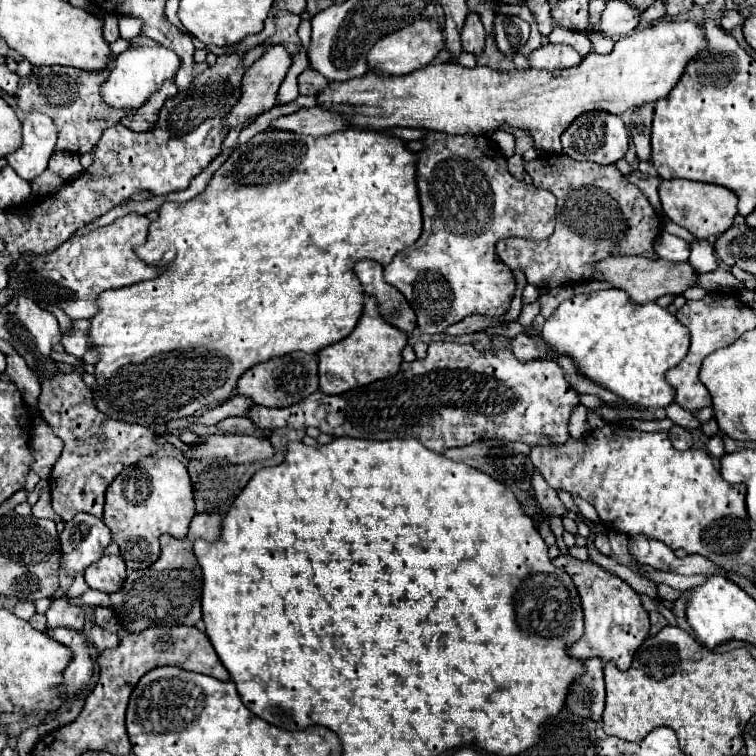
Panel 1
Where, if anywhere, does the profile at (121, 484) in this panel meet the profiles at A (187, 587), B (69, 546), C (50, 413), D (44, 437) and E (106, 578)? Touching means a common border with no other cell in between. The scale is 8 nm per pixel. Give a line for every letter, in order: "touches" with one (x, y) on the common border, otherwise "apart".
A: touches (160, 546)
B: touches (108, 528)
C: touches (118, 475)
D: apart
E: touches (123, 561)

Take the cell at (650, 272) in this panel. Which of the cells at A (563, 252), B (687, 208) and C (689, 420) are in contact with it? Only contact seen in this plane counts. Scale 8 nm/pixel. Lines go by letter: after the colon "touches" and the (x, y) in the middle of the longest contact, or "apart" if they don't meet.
A: touches (621, 255)
B: apart
C: apart

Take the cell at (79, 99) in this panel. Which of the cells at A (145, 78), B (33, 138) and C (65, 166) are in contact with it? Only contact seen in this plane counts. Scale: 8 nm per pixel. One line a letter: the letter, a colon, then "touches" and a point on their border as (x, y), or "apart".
A: touches (106, 102)
B: touches (52, 122)
C: touches (67, 152)

